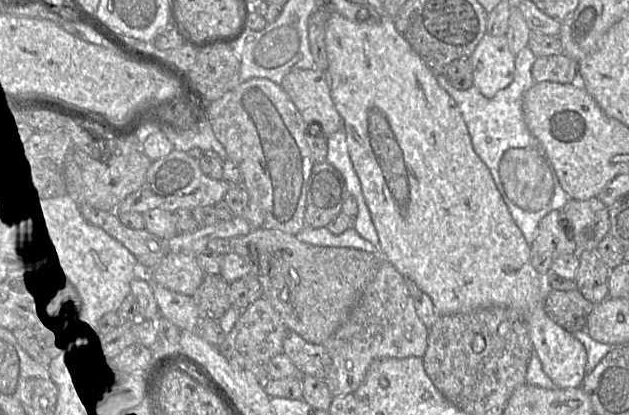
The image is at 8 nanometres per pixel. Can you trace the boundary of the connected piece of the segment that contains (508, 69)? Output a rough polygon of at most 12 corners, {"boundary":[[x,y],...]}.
{"boundary":[[484,34],[472,55],[473,85],[486,98],[510,85],[506,34]]}

